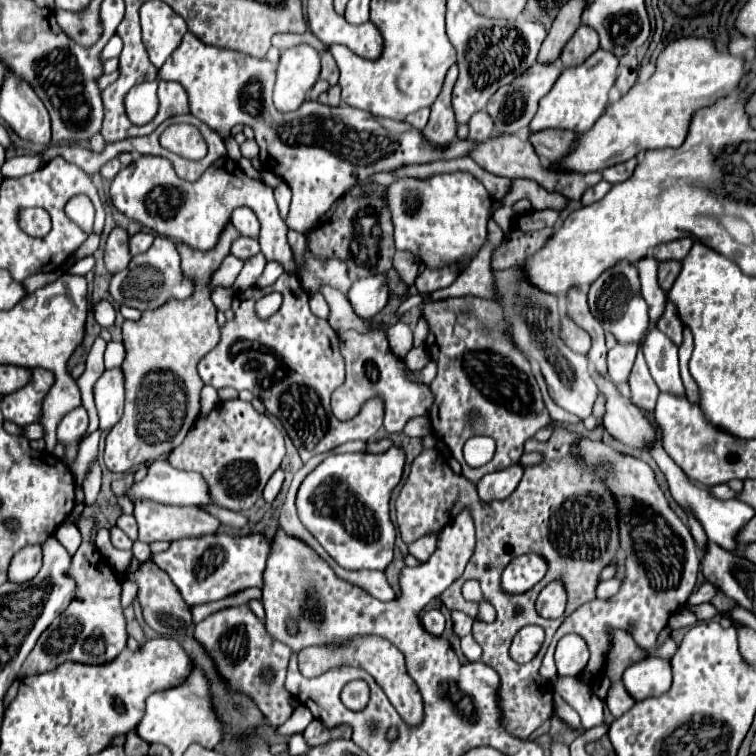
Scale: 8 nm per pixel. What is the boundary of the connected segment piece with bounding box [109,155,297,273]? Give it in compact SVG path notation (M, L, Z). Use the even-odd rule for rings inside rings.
M141 155L115 175L111 181L109 197L111 203L129 219L135 219L159 235L175 237L177 241L201 251L211 249L213 243L217 243L217 237L223 225L229 221L231 211L235 207L247 205L259 219L261 227L258 241L265 259L281 263L287 273L297 271L297 261L287 243L287 225L279 217L273 189L261 181L249 179L241 171L239 163L231 159L215 161L195 183L187 183L175 175L173 165L167 159ZM157 187L159 191L153 191Z

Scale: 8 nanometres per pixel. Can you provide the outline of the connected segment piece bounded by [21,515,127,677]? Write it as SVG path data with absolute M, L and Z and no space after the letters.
M73 517L75 525L83 535L83 543L73 555L73 563L69 567L69 577L75 579L75 597L69 607L45 629L39 637L37 645L25 659L21 667L21 677L33 673L45 673L55 669L65 661L77 661L87 665L101 665L113 661L123 649L127 641L127 621L121 607L121 583L115 577L115 571L105 563L105 559L97 553L95 545L89 543L89 533L93 527L91 519Z

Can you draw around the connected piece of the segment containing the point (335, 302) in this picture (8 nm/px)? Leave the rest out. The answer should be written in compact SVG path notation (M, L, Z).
M323 287L321 293L325 295L325 299L327 299L327 303L329 303L329 309L331 309L327 321L329 321L329 325L333 325L333 329L335 329L337 333L341 333L341 331L345 331L345 329L363 327L363 325L357 321L355 313L353 313L353 307L351 307L351 303L349 303L349 299L347 299L345 295L337 293L337 289L333 291L331 287Z

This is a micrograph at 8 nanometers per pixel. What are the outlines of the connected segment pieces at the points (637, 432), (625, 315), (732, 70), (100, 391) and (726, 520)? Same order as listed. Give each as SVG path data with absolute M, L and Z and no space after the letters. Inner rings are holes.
M593 371L591 377L599 389L599 395L605 397L603 427L621 443L637 449L645 449L649 441L655 441L653 427L647 423L643 413L619 393L615 383L597 371Z
M619 261L613 267L605 269L597 281L591 283L589 287L589 309L597 321L601 321L605 331L611 331L617 341L629 343L641 341L641 333L645 333L649 325L649 315L647 315L647 303L641 295L641 285L639 285L639 273L633 263Z
M681 37L673 43L669 43L663 53L657 59L655 73L645 83L635 83L627 95L623 95L617 103L609 105L605 113L599 117L597 125L585 135L577 139L577 145L569 157L563 159L563 163L553 163L553 167L563 167L569 171L603 171L611 165L623 163L631 157L635 157L639 151L649 149L665 149L665 147L677 147L683 143L683 139L689 133L691 117L705 107L715 105L719 99L733 93L745 79L747 79L747 59L745 55L731 55L729 51L721 51L711 39L701 37Z
M109 369L105 371L95 387L93 397L99 413L99 429L109 431L123 415L123 377L121 369Z
M659 441L649 443L649 445L647 445L647 451L651 453L651 457L653 457L655 463L659 465L659 469L665 473L673 499L675 499L683 509L689 507L689 509L695 513L695 517L697 517L699 523L703 525L703 529L705 529L705 533L707 533L707 537L709 537L709 541L721 545L723 549L737 551L737 549L739 549L739 543L737 543L737 531L741 531L741 529L743 529L743 527L755 517L755 511L753 511L749 505L737 501L737 499L721 501L721 499L711 497L709 491L703 491L703 489L695 487L695 485L685 477L685 473L673 463L673 459L665 453L665 449L663 449L663 445L661 445Z

